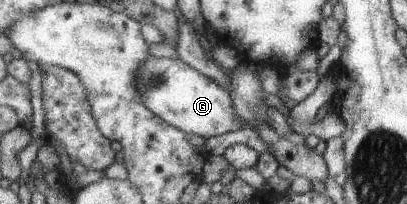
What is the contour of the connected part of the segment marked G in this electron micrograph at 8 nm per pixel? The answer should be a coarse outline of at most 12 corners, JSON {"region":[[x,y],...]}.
{"region":[[150,56],[136,88],[152,114],[206,139],[246,128],[229,91]]}

